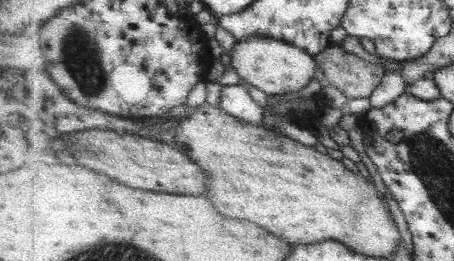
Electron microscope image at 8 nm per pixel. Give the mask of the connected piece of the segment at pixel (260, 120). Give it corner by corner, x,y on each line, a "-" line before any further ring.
225,85
221,90
219,106
234,118
254,126
262,126
267,118
265,108
259,106
240,85

